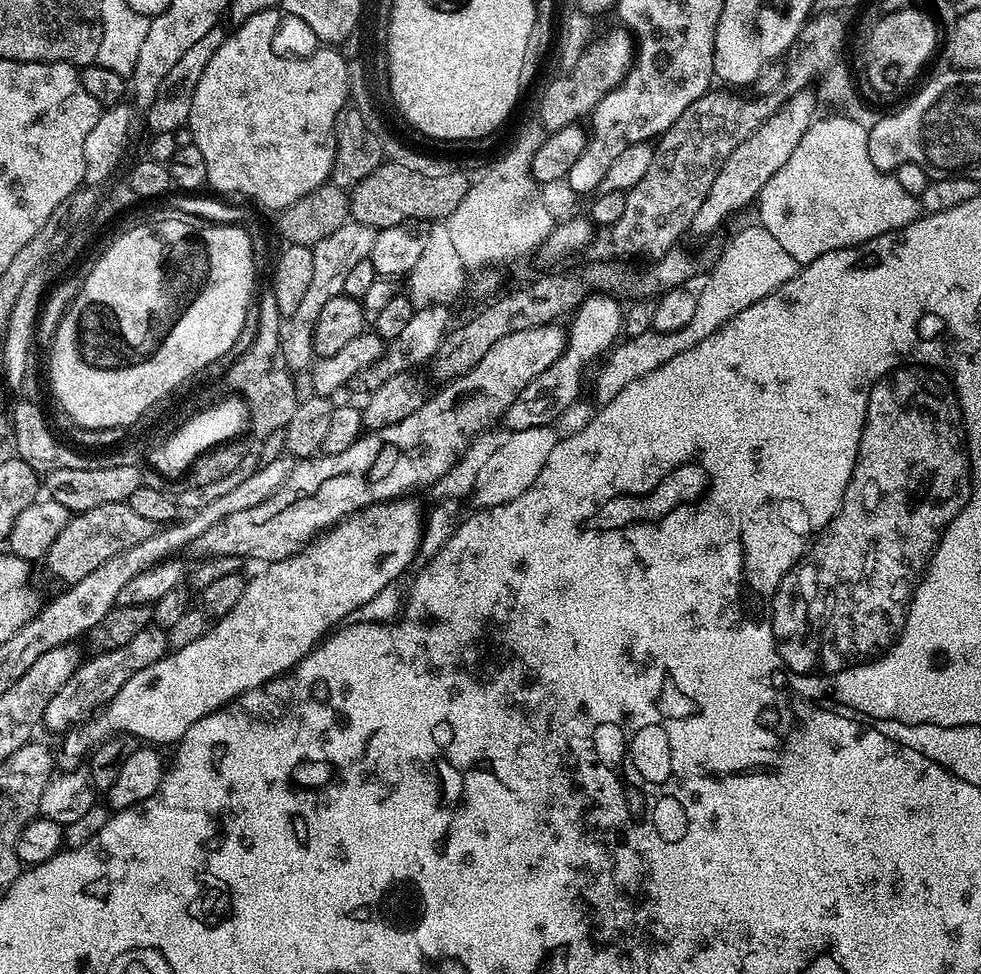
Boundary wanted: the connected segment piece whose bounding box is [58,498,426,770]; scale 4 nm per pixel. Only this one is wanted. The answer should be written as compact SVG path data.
M401 498L388 500L384 504L371 504L369 508L355 512L317 536L301 552L296 552L285 560L271 561L265 567L268 568L265 572L260 572L248 580L238 606L234 606L230 614L219 617L213 623L216 625L205 636L182 645L177 652L176 649L169 651L168 655L158 662L146 666L146 670L138 670L138 674L134 674L134 678L130 678L130 682L126 682L126 686L118 690L115 698L108 701L99 713L100 720L93 719L85 723L81 732L65 731L60 752L58 748L59 767L64 770L79 769L80 759L85 759L94 742L103 741L113 734L123 734L152 746L175 745L184 737L186 730L194 726L194 722L235 702L242 693L260 688L266 682L291 672L296 663L306 657L306 654L310 654L312 648L333 629L343 625L353 613L360 611L363 604L370 602L374 594L378 594L392 582L396 573L404 576L412 564L412 559L415 556L417 558L426 516L423 511L420 513L419 506L412 500L415 499Z

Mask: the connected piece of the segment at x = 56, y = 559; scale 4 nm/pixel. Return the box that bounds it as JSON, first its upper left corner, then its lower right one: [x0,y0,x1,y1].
[42,502,157,585]

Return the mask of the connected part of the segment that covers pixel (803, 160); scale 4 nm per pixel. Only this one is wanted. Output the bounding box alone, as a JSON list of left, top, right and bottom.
[758,114,922,266]

